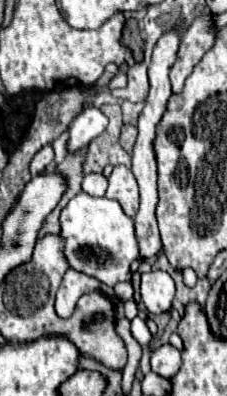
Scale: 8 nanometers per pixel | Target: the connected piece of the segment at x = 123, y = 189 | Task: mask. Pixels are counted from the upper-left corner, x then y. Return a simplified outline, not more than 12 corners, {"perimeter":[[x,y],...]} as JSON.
{"perimeter":[[115,165],[109,175],[109,199],[117,199],[133,217],[139,187],[129,167]]}

